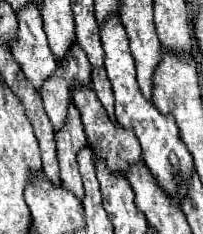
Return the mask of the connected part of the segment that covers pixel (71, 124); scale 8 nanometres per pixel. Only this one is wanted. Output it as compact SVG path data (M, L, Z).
M70 102L68 106L68 116L64 120L64 126L58 132L54 132L54 140L56 140L56 154L58 154L58 166L60 166L60 180L70 192L82 198L84 188L82 188L82 178L78 174L76 154L88 142L86 142L84 126L74 102Z

